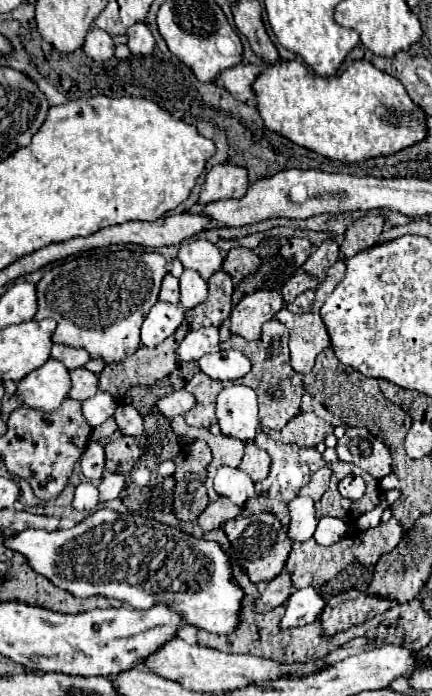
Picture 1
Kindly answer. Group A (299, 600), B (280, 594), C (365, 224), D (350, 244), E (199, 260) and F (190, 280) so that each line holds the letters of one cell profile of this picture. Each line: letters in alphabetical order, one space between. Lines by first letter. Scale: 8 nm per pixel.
A
B
C D
E
F

